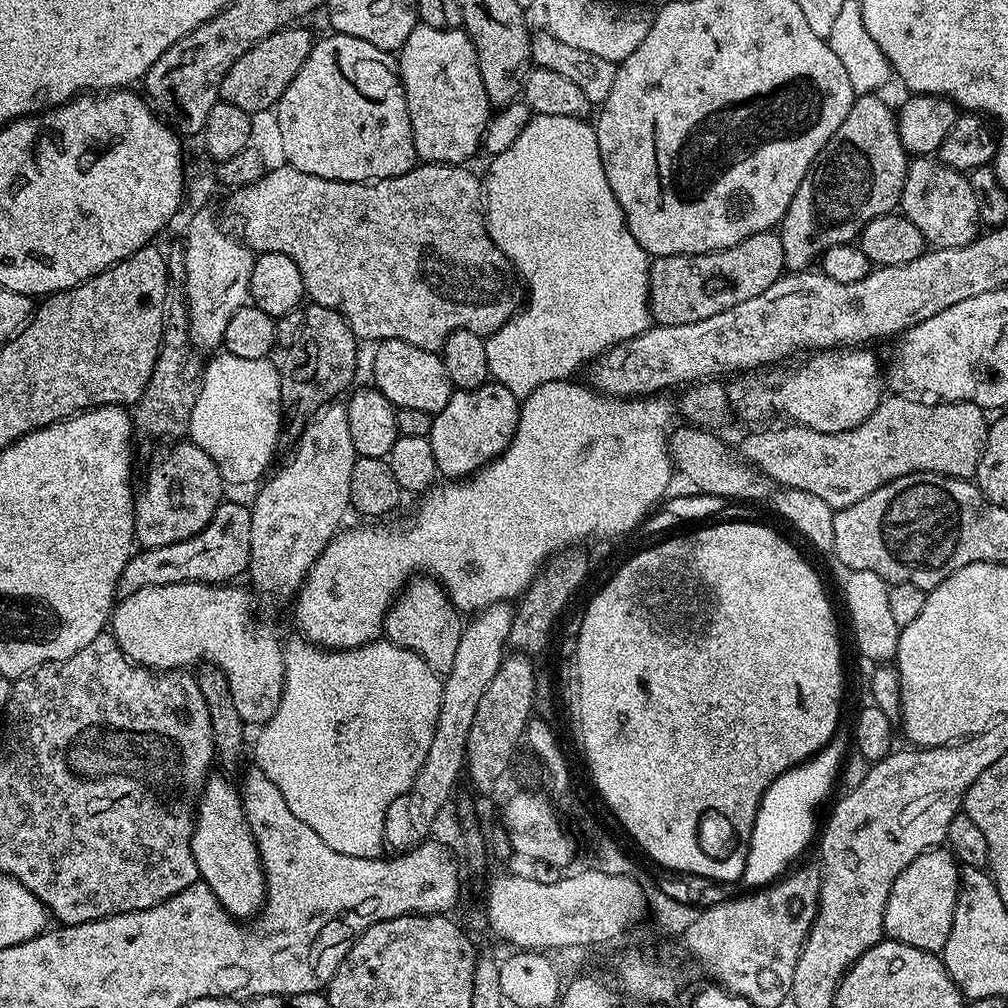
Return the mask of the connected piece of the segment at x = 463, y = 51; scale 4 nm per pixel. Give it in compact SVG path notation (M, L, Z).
M417 23L398 53L398 71L410 110L417 157L430 164L467 165L467 160L481 151L490 119L486 86L482 86L478 58L468 33L460 28L438 30Z

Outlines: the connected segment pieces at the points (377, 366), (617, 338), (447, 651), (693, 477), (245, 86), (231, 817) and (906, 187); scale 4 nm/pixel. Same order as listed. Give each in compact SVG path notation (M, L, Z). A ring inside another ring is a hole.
M381 340L375 348L376 353L372 356L374 386L391 404L397 408L426 410L435 414L446 406L446 402L450 402L454 389L440 352L422 350L401 340Z
M537 116L529 119L527 126L514 138L514 142L506 151L491 157L492 165L488 168L488 177L482 180L484 189L484 219L488 222L488 233L506 254L506 258L516 270L516 275L526 289L526 303L511 316L506 323L484 341L486 346L486 362L488 375L493 381L517 398L530 395L538 386L546 386L546 382L567 380L575 377L575 372L585 364L591 365L602 353L609 352L615 344L626 342L638 334L645 332L653 323L652 311L648 308L648 266L650 257L638 242L634 242L634 234L626 226L626 218L622 214L622 206L618 206L618 198L614 198L614 190L610 190L610 182L606 182L606 170L602 166L602 154L598 150L598 138L595 127L587 119L562 118L561 116Z
M427 574L417 575L404 584L402 591L392 602L392 607L384 615L383 635L392 643L417 652L437 674L446 674L454 666L454 653L458 650L458 642L462 631L462 616L452 605L452 599L439 579Z
M700 426L677 427L668 438L668 455L672 463L693 484L697 493L725 496L734 500L764 500L773 495L772 479L758 471L753 464L734 454L715 436L715 431Z
M289 26L281 28L272 36L267 36L262 42L258 42L222 78L220 83L220 100L226 104L238 106L238 110L246 110L249 114L275 109L276 104L282 98L286 86L294 82L294 74L302 70L302 62L312 50L314 35L304 26Z
M209 775L200 789L192 826L192 849L200 880L214 890L220 905L234 917L255 917L264 907L264 863L260 860L260 847L248 825L237 785L232 785L224 776Z
M916 158L909 163L898 208L906 219L922 230L925 241L933 249L954 246L965 248L976 239L982 228L978 200L969 177L936 158Z

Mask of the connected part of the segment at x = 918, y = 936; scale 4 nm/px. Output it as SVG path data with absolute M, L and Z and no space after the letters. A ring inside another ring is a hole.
M943 847L933 848L914 858L890 886L890 898L886 902L884 934L889 940L897 940L918 950L943 953L946 938L950 938L950 926L954 926L954 906L960 893L962 868L955 855Z

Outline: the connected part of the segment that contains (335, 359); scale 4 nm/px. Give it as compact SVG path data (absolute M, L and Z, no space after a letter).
M309 303L307 307L303 309L304 325L298 342L283 353L284 361L278 364L282 432L285 437L291 438L299 438L304 433L304 427L333 403L339 392L347 393L353 387L352 379L356 376L358 341L346 318L326 306Z

